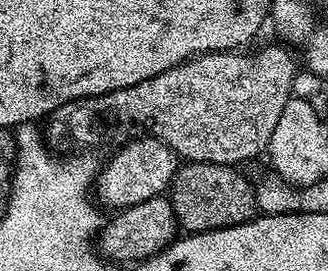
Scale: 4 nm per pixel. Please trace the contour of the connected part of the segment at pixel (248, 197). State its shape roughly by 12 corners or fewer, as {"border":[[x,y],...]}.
{"border":[[182,162],[167,198],[182,232],[258,214],[254,184],[223,163]]}

